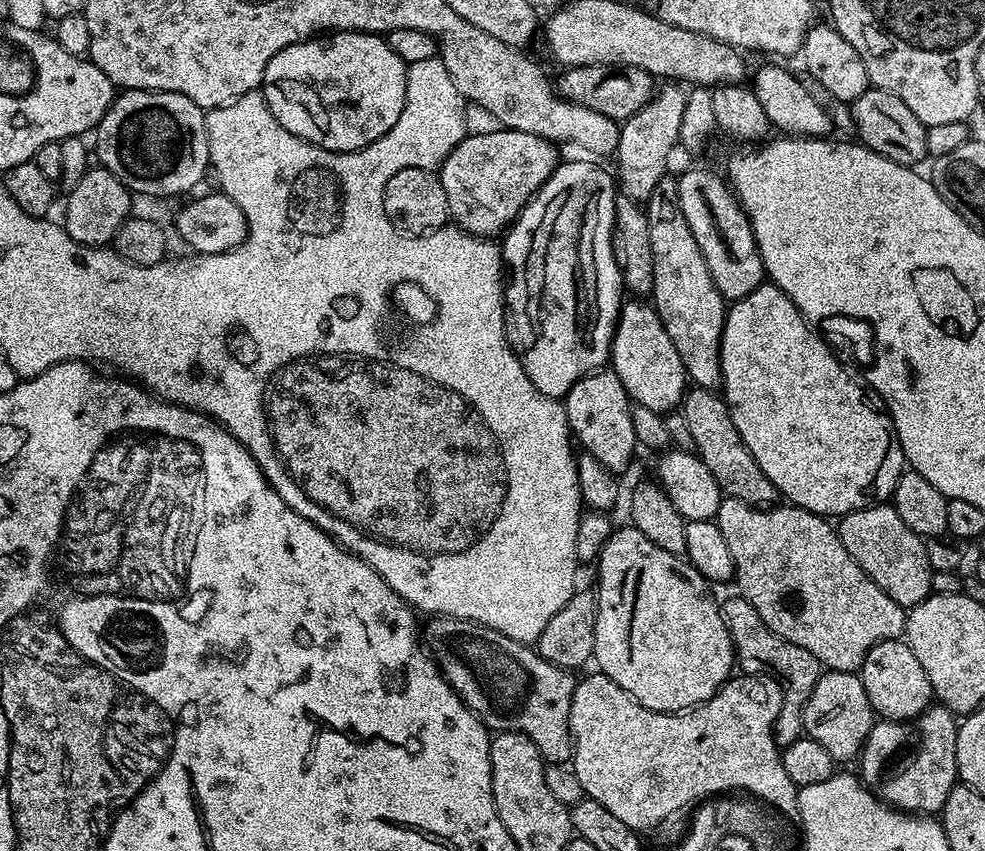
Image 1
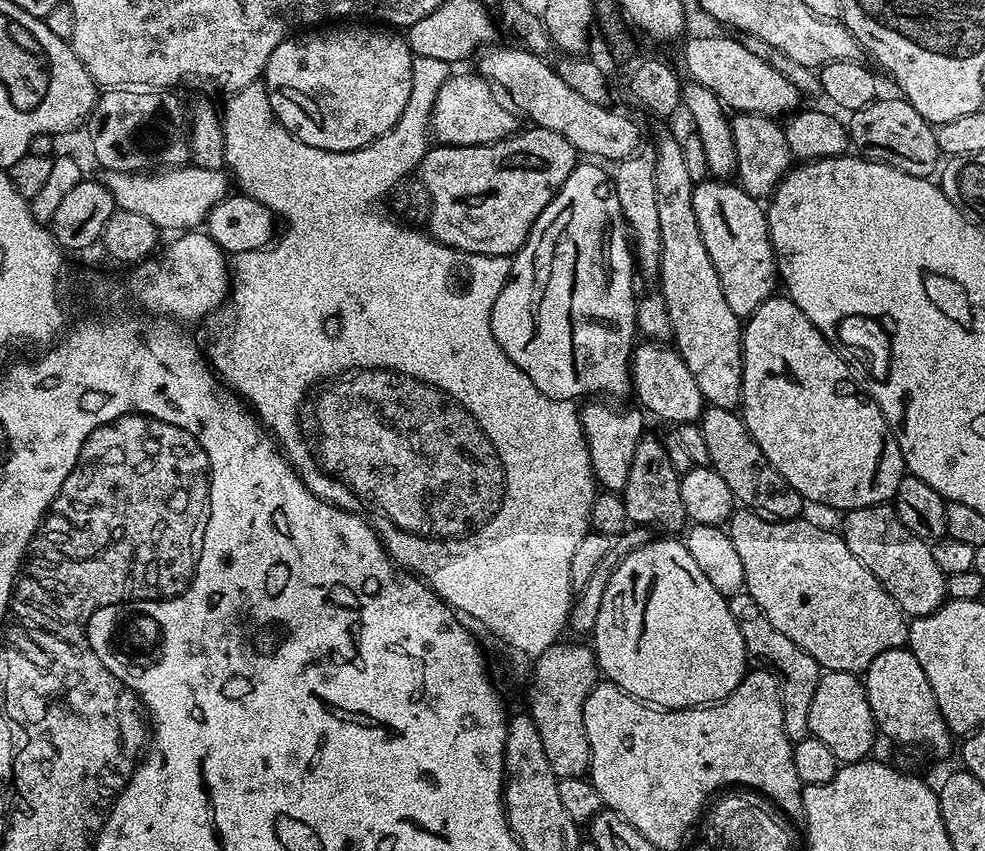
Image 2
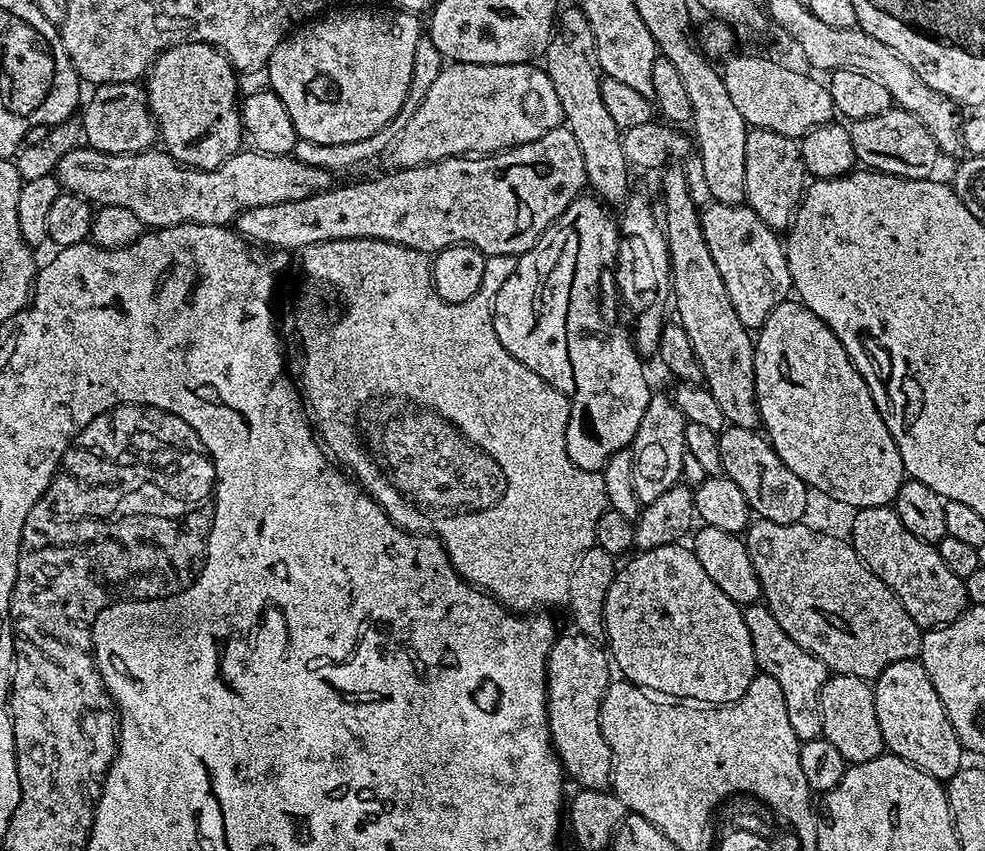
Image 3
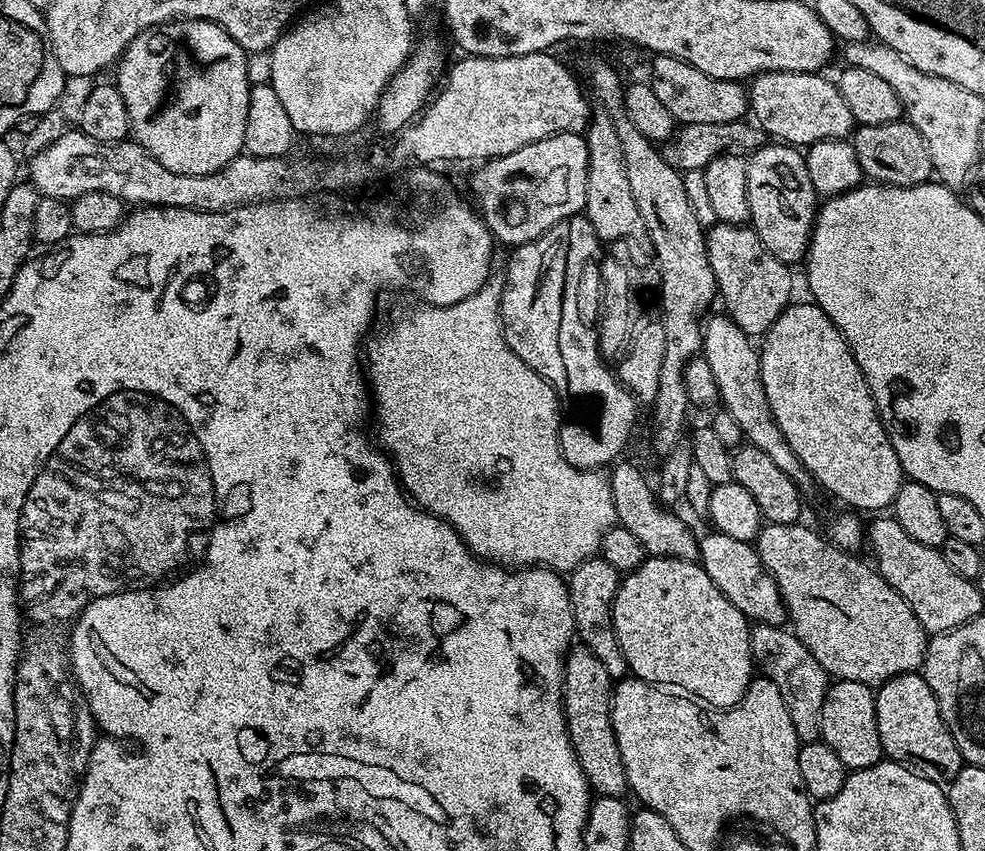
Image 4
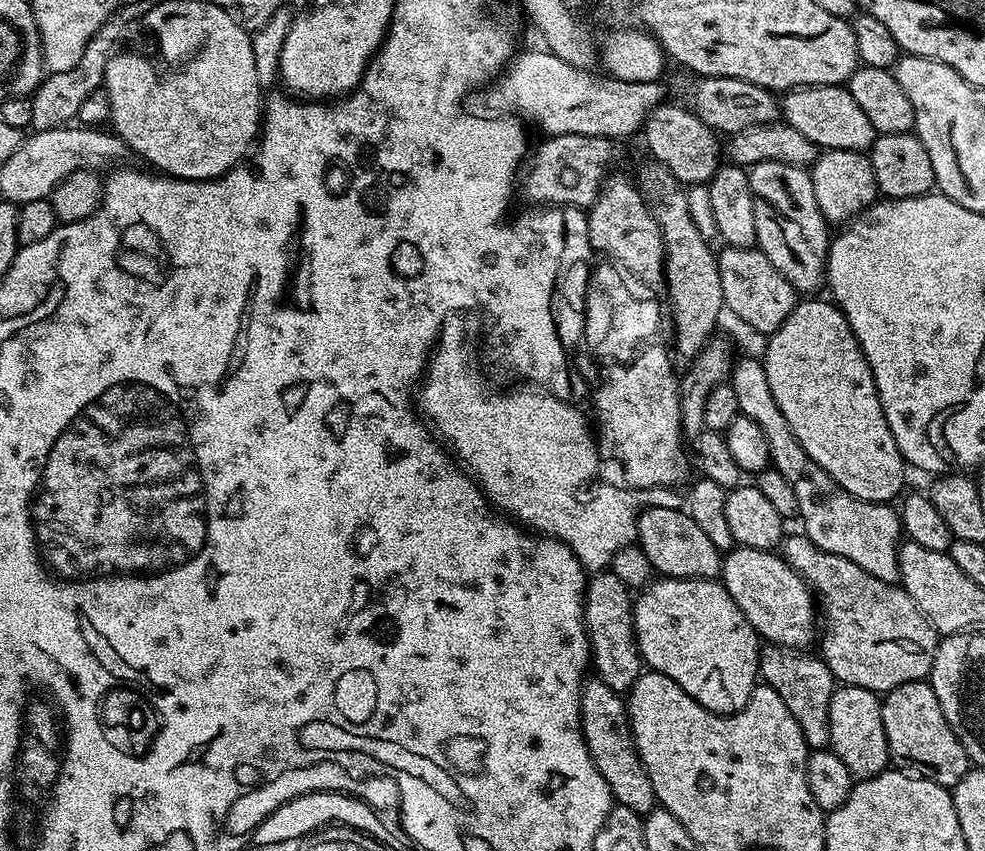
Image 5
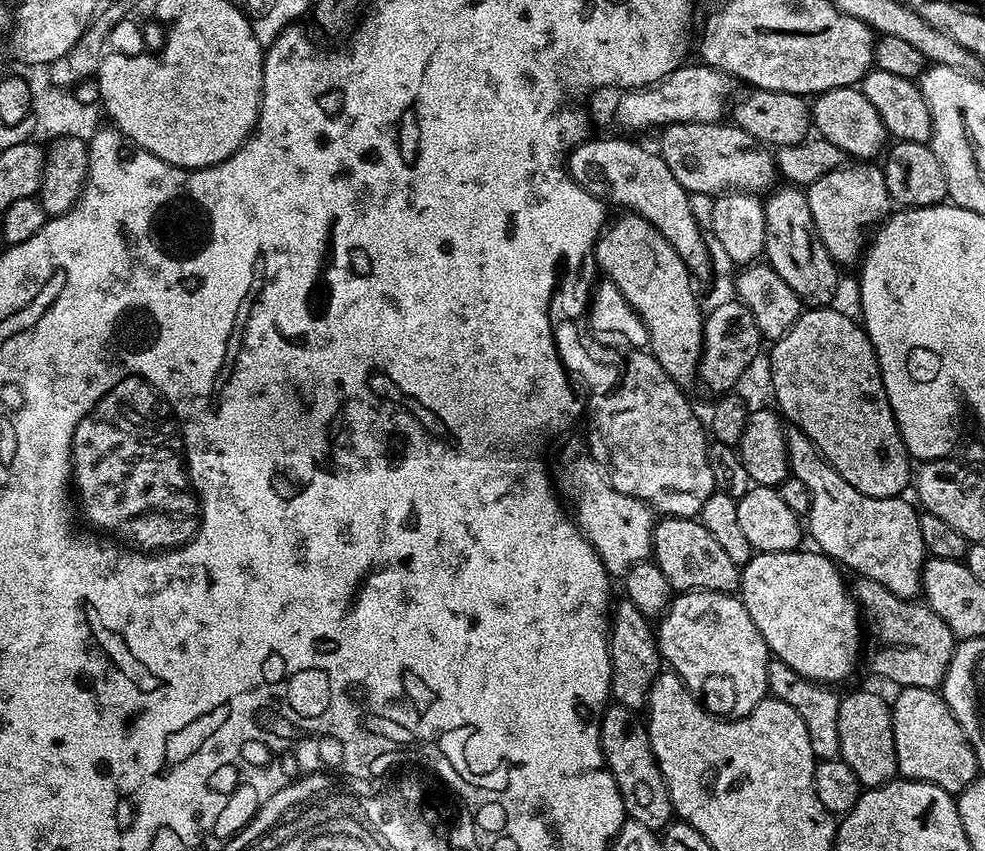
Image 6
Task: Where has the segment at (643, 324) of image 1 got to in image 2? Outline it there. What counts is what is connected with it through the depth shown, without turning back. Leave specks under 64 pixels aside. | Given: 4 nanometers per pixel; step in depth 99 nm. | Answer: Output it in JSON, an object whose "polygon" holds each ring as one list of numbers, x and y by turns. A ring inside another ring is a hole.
{"polygon":[[640,342,633,347,630,388,634,396,636,392,640,399,639,407,649,417,657,416,669,426,699,421,700,414,706,407,702,390,698,390,698,382,694,382,694,374,686,370,686,362,682,362,675,347,664,342]]}

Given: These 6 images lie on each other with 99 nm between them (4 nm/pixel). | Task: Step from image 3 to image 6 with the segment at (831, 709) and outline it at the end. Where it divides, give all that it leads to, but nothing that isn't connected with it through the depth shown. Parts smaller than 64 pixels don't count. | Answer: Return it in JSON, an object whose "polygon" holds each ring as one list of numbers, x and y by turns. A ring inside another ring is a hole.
{"polygon":[[852,692,847,697,846,695,841,699,838,706,838,742,840,743,839,759,846,762,846,766,850,766,850,770,854,770,854,774,858,774,858,782,865,789,881,788,883,784,889,784,890,781,897,779,898,773,896,771,896,751,894,750,894,726,892,725,892,710,889,701,883,700,876,692]]}

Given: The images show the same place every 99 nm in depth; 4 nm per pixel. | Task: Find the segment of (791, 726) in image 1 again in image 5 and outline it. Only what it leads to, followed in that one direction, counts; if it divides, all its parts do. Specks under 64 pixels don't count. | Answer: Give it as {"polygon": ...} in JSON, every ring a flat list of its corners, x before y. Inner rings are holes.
{"polygon":[[765,643,760,649,759,679,768,684,782,698,790,714,794,714,794,722,802,730,802,738,806,738,809,749,827,748,830,742,830,698,836,691,838,682,819,655,808,650,783,648,781,644]]}

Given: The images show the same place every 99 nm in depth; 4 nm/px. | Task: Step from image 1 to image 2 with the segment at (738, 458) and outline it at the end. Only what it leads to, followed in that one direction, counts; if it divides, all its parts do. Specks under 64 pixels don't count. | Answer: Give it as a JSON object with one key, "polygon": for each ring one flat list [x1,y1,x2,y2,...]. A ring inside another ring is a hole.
{"polygon":[[705,407,698,421,706,450,710,453,710,466,730,486,733,501,747,511,758,514,763,520,795,520,806,507,803,496,770,466,766,454,754,442,743,419,731,408]]}

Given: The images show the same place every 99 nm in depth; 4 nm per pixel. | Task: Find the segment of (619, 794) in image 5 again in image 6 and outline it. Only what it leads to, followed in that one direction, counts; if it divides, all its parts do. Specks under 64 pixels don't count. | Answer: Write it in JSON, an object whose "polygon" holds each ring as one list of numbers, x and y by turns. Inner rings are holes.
{"polygon":[[618,703,605,707,604,714,598,721,600,749,604,751,605,765,622,794,627,819,642,822,642,826,653,830,663,830,674,820,670,790,654,758,645,721,636,716,639,715,633,709]]}

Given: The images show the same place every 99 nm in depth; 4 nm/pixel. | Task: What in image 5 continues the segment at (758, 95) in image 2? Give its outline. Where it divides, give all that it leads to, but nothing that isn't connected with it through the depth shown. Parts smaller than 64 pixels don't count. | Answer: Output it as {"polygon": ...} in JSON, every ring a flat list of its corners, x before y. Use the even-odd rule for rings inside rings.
{"polygon":[[827,84,817,88,794,88,783,93,782,120,783,123,794,126,794,130,798,130,806,138,810,138,810,142,814,142,820,150,833,148,867,153,878,135,874,126,870,126,870,122,866,119,866,113,858,107,858,102,850,98,847,87,838,84]]}

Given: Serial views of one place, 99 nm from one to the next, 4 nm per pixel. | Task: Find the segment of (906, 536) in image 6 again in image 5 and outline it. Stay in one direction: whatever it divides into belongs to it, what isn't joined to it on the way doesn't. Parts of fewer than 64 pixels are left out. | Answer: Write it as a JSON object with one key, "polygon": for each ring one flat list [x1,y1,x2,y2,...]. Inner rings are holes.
{"polygon":[[737,359,732,366,730,383,738,398,740,415,750,418,758,424,762,434,766,434,766,446,770,446,771,467,776,469,798,497,798,520,804,523,803,535,814,542,823,552,838,554,838,558,850,558,854,566,862,566,866,574,874,574,887,584,896,584,900,579,898,554,902,543,899,511,891,503,871,504,869,500,854,498,794,438,794,430,790,430,790,422,778,410,778,402,774,402,774,394,770,394,770,382,766,382,766,370,759,359]]}

